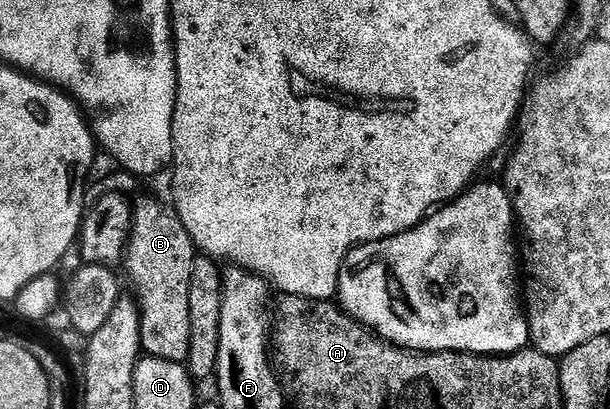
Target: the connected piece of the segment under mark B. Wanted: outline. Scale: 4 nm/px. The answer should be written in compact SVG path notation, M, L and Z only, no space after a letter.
M150 196L136 200L134 232L126 249L124 268L134 275L142 291L142 352L168 362L186 364L190 358L192 317L188 315L188 286L192 286L192 266L196 255L194 239L184 230L169 207Z

